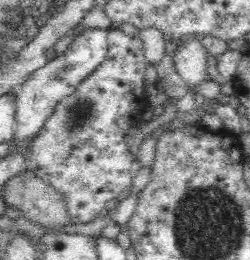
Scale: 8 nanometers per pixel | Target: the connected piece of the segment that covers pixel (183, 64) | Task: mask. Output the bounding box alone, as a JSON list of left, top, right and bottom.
[174,37,207,87]

